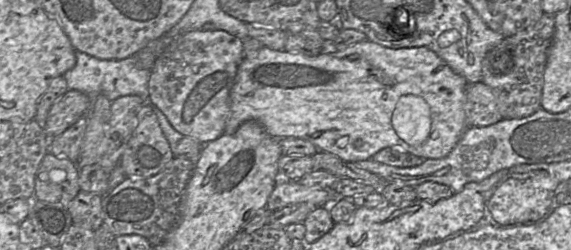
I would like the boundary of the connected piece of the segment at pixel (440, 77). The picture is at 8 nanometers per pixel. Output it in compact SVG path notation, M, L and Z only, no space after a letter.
M364 40L344 50L324 52L313 57L294 54L285 50L273 50L263 46L258 50L256 56L244 57L238 68L230 91L230 115L224 134L234 134L242 123L254 120L262 125L265 131L274 138L295 137L306 139L312 142L319 151L333 154L347 162L360 162L371 159L373 155L387 147L408 151L424 159L440 159L446 157L452 151L468 127L464 110L467 83L464 77L454 72L435 52L424 46L394 49Z

